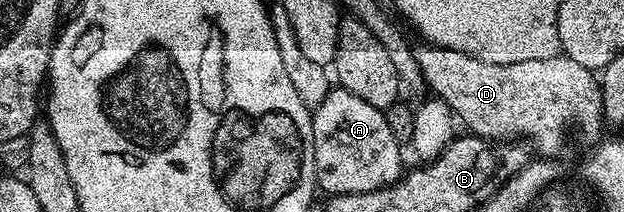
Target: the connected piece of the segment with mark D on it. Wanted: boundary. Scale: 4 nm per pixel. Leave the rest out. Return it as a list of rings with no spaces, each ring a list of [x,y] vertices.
[[[424,42],[412,51],[424,87],[433,88],[432,95],[447,102],[454,117],[460,123],[462,120],[474,136],[494,142],[526,140],[538,157],[550,162],[556,161],[556,156],[580,157],[602,139],[598,77],[594,69],[579,66],[570,56],[558,54],[532,62],[496,64]]]

